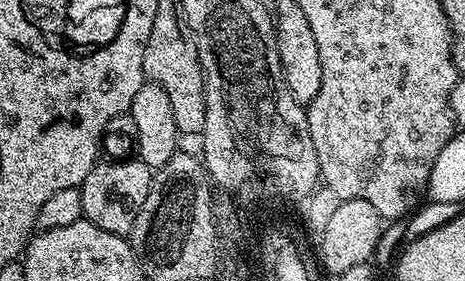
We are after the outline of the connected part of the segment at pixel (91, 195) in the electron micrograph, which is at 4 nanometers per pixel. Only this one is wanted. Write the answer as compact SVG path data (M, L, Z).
M138 158L96 163L81 185L83 216L101 230L126 237L133 230L141 206L145 206L145 198L149 198L152 175L153 169Z

